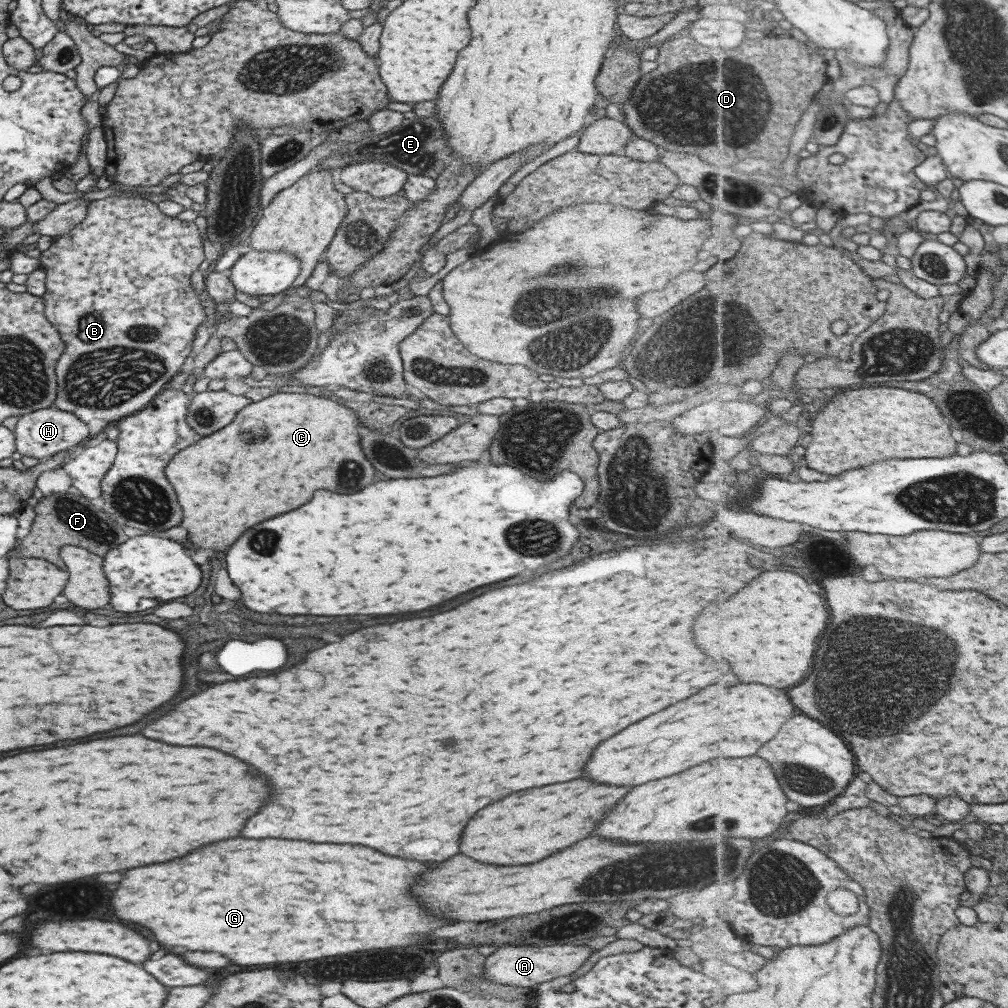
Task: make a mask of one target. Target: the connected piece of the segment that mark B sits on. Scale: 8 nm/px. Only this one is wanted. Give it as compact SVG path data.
M111 197L101 198L89 202L85 219L73 229L63 234L60 238L53 238L50 246L41 251L38 262L41 269L45 271L44 291L42 298L45 318L55 327L55 331L65 344L63 354L59 356L54 371L56 374L57 396L53 402L59 410L74 414L81 422L88 423L89 420L99 419L108 422L108 426L114 420L122 419L131 413L141 410L159 391L170 382L172 376L183 370L185 357L191 351L191 344L195 336L195 328L205 322L205 311L199 305L200 291L193 288L190 283L191 274L197 270L204 260L202 243L199 230L193 222L180 222L177 218L169 218L159 211L157 204L137 197Z

